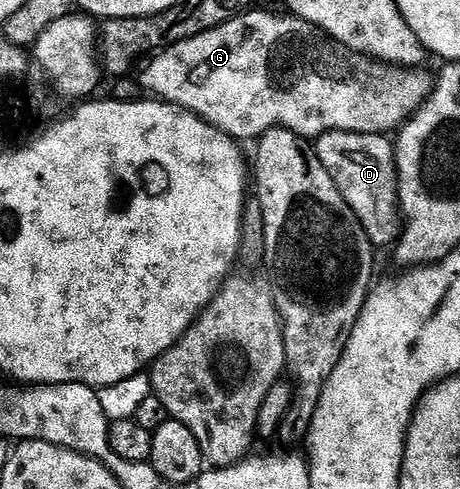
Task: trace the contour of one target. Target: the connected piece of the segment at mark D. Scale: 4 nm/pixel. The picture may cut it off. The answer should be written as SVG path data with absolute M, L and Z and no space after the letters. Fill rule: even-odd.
M331 130L318 137L315 144L318 160L333 178L339 194L351 208L374 249L392 247L400 239L401 231L394 143L384 135ZM367 203L372 208L367 208Z

